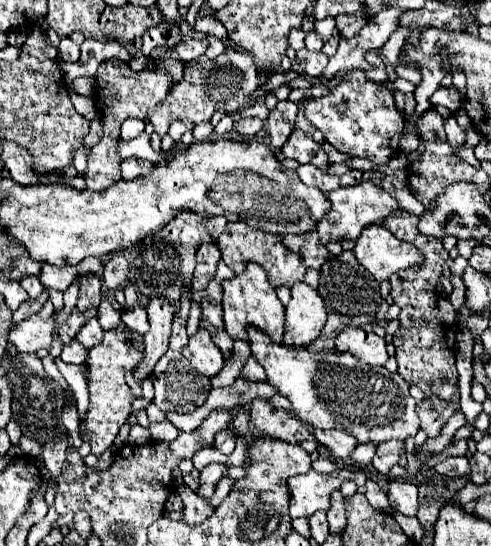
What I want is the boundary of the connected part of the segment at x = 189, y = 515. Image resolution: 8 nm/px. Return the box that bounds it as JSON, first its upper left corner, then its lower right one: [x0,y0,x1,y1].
[178,484,214,524]

